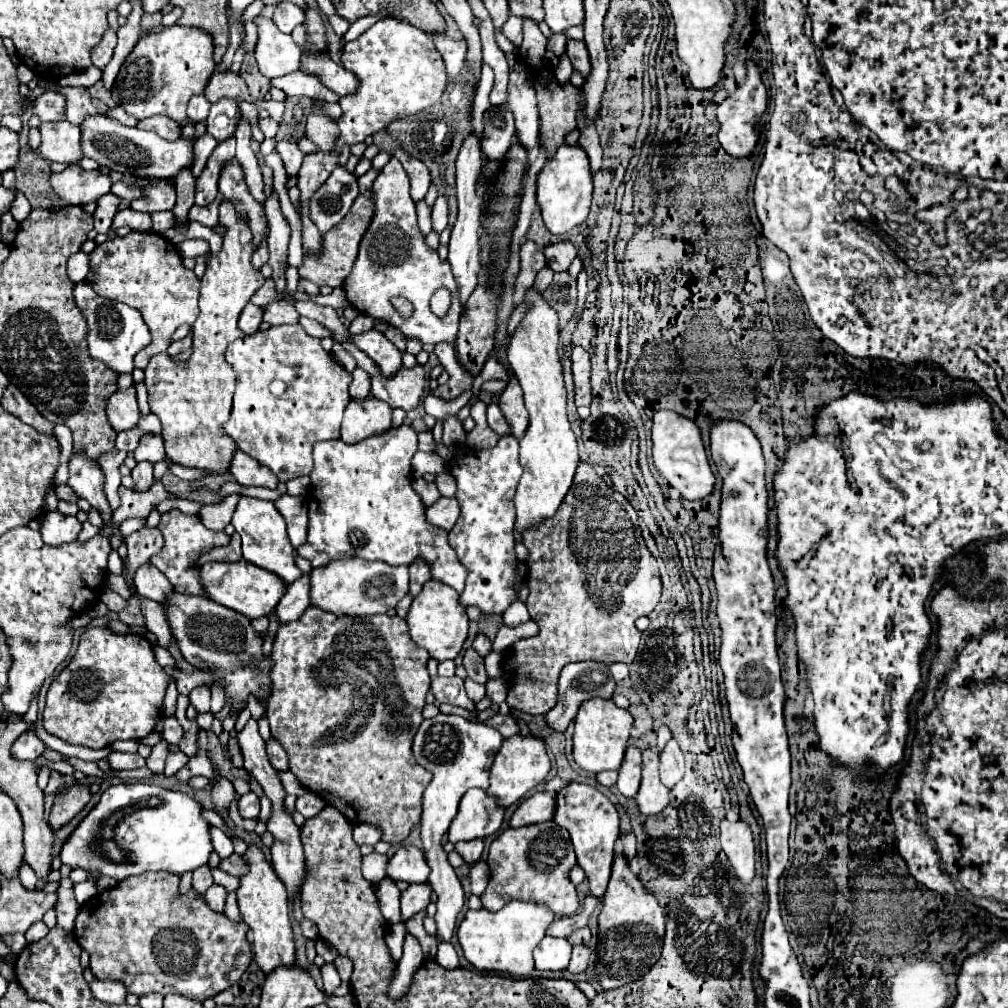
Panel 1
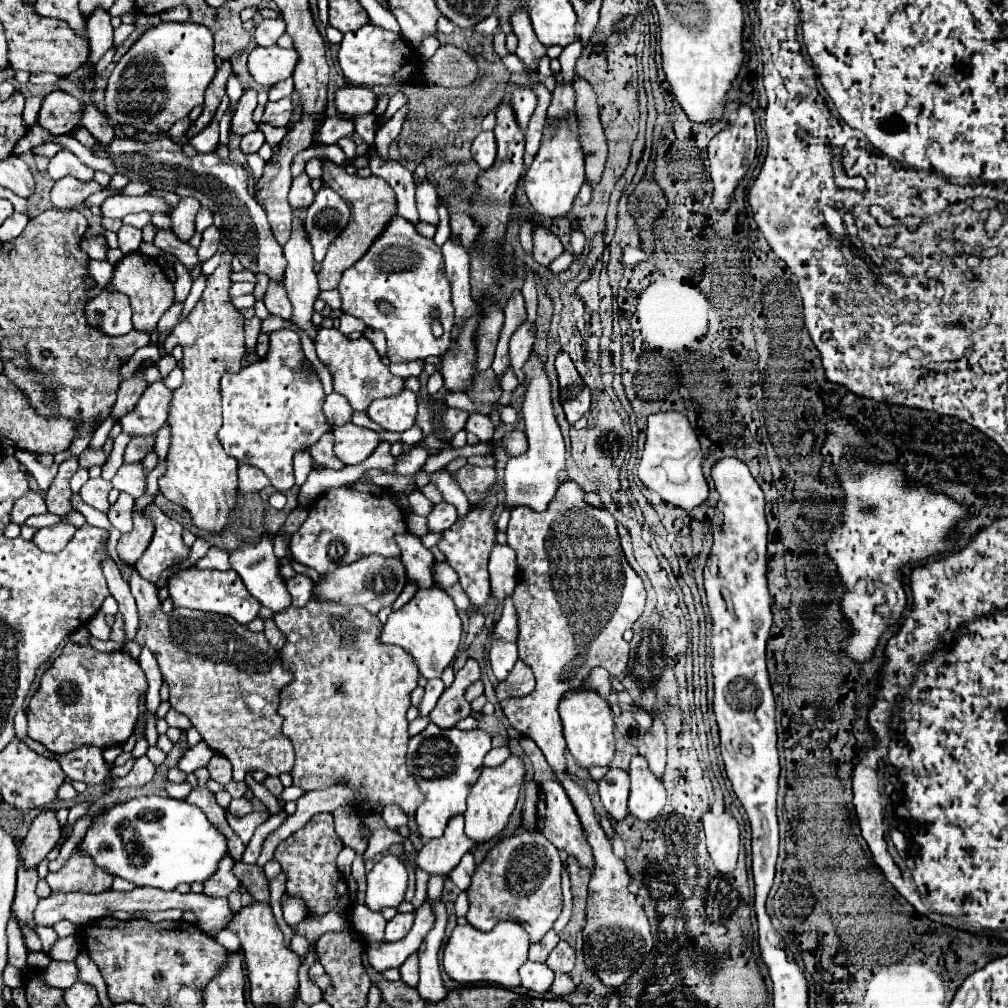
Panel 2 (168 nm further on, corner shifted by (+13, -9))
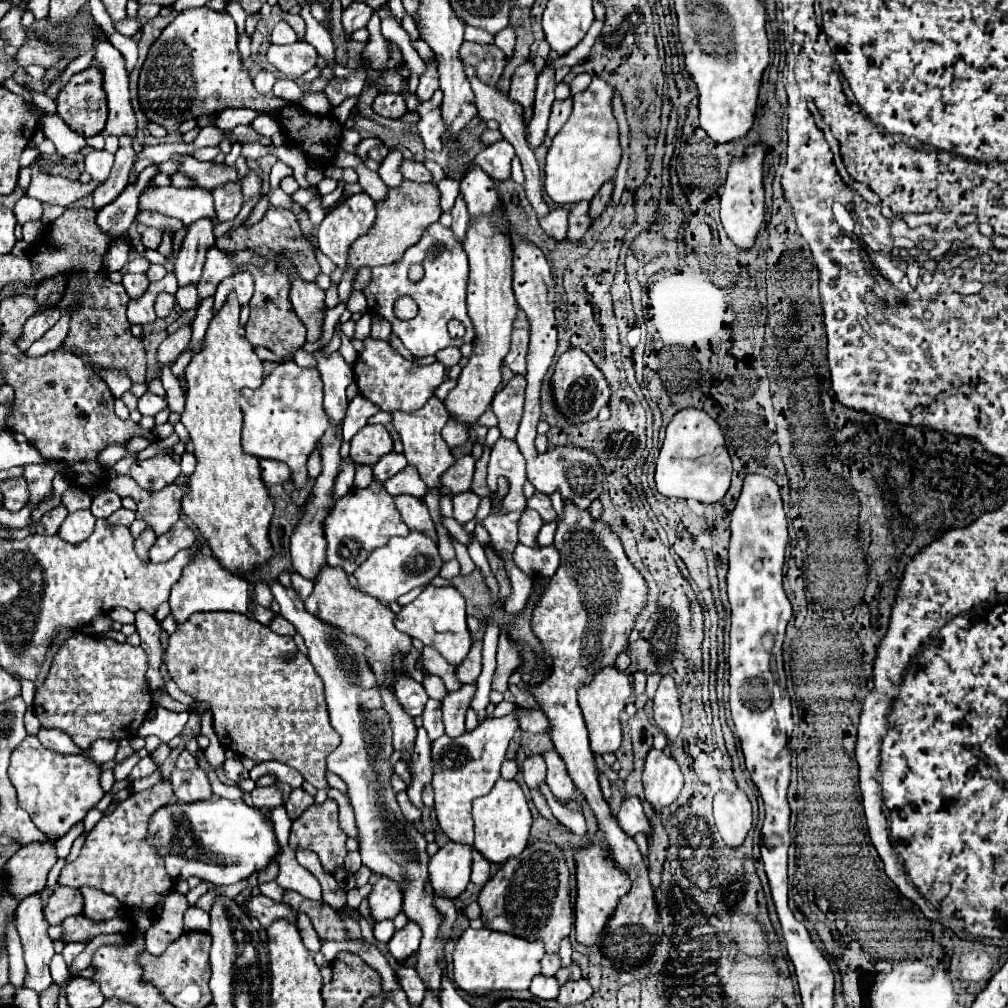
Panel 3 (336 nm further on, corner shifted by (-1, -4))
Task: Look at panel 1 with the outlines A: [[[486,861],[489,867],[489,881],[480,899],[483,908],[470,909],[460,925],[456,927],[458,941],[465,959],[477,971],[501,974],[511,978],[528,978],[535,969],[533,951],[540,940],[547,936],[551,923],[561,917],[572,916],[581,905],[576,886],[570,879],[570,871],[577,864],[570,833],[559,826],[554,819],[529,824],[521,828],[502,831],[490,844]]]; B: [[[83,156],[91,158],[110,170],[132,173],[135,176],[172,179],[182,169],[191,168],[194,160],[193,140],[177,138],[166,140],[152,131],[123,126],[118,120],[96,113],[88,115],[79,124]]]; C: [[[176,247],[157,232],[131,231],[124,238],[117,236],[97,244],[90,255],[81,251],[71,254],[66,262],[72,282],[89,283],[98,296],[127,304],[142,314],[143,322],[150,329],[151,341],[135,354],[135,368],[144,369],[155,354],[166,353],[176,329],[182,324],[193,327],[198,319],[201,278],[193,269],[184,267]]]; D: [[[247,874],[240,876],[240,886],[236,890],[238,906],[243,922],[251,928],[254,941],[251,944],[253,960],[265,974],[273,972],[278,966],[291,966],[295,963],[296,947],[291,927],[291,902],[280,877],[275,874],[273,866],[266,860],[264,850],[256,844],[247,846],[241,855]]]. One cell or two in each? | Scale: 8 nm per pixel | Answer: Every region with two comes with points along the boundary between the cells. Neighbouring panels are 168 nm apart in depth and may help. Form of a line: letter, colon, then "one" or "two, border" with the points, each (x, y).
A: two, border (483, 907), (496, 910), (512, 899), (533, 900), (551, 909), (558, 918)
B: one
C: two, border (89, 255), (88, 270), (83, 281)
D: one

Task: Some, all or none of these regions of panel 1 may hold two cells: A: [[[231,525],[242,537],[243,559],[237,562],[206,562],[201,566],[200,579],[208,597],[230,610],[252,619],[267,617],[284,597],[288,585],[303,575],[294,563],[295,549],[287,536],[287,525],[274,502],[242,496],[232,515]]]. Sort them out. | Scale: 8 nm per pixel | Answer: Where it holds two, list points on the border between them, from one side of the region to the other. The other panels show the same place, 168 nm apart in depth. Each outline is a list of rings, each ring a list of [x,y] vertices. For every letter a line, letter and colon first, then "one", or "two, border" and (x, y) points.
A: two, border (243, 559), (275, 573), (287, 585)

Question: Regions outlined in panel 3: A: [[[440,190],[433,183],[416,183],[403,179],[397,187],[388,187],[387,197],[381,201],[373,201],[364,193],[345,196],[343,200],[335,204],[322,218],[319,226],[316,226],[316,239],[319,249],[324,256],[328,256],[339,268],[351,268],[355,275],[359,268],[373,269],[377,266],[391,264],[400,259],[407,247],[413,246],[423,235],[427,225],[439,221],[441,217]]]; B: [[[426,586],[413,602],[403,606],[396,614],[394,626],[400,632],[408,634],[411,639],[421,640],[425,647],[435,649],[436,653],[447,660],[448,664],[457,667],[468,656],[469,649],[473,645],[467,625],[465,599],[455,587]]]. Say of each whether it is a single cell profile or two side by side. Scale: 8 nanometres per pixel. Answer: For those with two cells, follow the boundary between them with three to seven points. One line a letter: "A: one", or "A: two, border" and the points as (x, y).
A: two, border (375, 201), (374, 220), (370, 228), (359, 235), (348, 247), (346, 267)
B: one

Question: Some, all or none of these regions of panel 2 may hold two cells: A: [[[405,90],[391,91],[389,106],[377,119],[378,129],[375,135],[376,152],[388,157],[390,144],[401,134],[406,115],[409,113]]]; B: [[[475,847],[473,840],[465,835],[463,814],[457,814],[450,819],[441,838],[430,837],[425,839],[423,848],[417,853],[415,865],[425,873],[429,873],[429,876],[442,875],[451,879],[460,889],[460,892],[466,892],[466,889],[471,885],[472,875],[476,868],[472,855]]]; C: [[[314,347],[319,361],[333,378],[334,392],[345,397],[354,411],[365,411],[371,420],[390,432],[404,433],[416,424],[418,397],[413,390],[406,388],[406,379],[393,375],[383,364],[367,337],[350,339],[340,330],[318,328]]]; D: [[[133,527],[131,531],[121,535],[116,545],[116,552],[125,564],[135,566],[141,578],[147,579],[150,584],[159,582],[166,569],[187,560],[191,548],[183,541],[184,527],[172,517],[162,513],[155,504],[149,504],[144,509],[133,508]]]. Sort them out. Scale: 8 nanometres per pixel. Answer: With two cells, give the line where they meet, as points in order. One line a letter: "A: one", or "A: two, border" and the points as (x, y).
A: two, border (405, 104), (391, 116), (378, 127)
B: two, border (471, 852), (467, 852), (460, 859), (458, 864), (447, 875), (448, 877)
C: two, border (405, 387), (399, 394), (377, 398), (366, 411)
D: two, border (145, 508), (145, 513), (153, 521), (154, 530), (148, 545), (134, 562), (134, 565)

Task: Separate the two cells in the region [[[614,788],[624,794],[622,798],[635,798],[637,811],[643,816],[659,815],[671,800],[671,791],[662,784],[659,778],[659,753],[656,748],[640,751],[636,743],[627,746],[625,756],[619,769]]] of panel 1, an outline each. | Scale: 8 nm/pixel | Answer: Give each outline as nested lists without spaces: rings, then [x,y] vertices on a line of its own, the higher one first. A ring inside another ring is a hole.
[[[636,743],[627,746],[614,788],[624,794],[622,798],[635,798],[641,784],[642,751]]]
[[[656,748],[642,751],[641,784],[635,796],[637,811],[643,816],[659,815],[671,800],[671,791],[659,778],[659,753]]]

